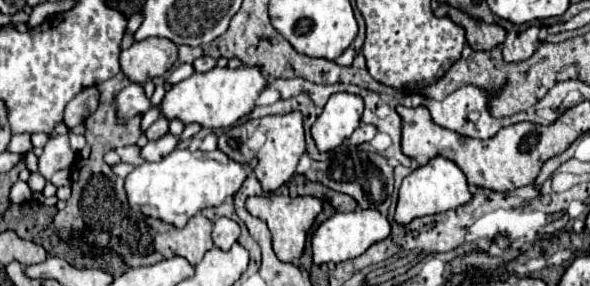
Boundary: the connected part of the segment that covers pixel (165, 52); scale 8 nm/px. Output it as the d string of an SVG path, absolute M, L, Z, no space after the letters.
M148 37L136 41L120 53L120 67L134 83L146 83L164 75L178 59L178 47L164 37Z

